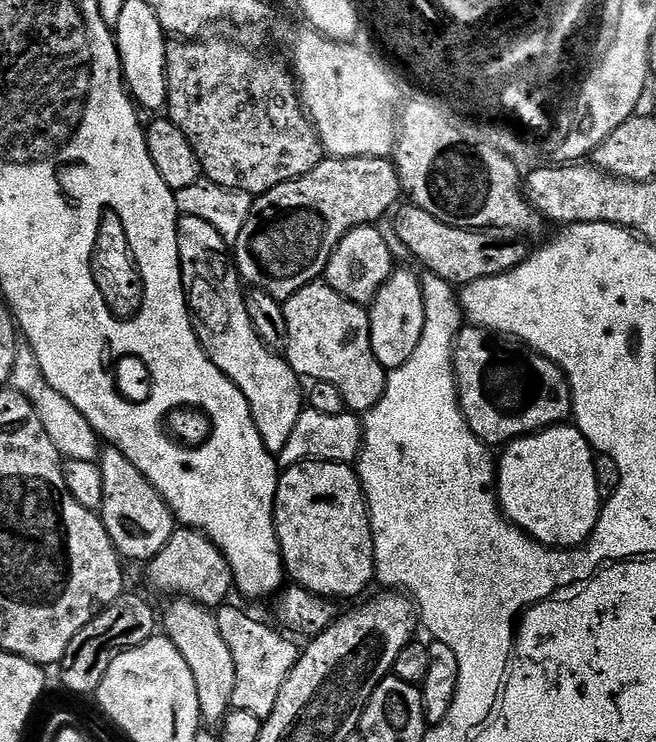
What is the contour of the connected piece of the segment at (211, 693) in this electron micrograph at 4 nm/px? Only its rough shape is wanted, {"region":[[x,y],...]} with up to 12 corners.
{"region":[[173,599],[163,635],[198,686],[201,721],[232,708],[234,658],[209,609]]}

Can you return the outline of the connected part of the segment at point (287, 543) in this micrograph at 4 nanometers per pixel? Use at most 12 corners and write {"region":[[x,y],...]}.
{"region":[[352,464],[281,471],[276,537],[293,585],[363,597],[372,523]]}

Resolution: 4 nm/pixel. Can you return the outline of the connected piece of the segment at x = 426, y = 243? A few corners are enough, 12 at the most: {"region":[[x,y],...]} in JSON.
{"region":[[411,202],[401,246],[453,286],[506,274],[530,255],[499,230],[455,228]]}

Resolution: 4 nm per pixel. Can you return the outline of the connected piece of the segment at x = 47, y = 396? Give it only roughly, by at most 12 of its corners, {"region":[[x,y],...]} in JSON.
{"region":[[26,342],[11,389],[35,408],[61,459],[97,461],[100,439],[42,374]]}

